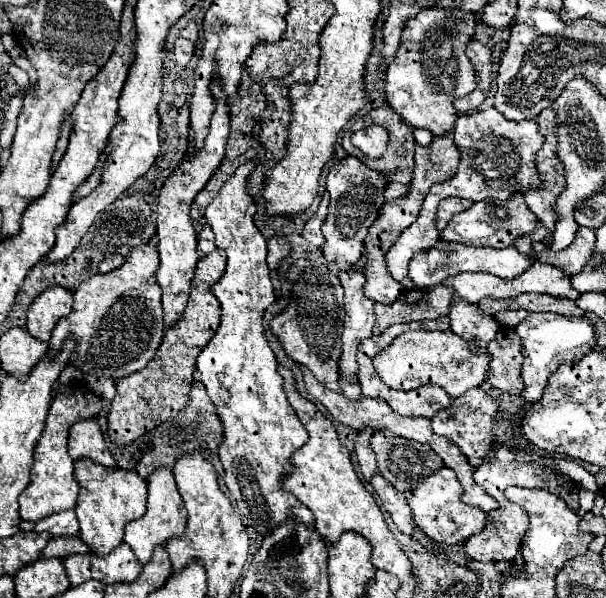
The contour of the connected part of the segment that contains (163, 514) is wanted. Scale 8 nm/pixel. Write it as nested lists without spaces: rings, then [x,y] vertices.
[[[157,469],[149,477],[147,485],[149,485],[147,513],[143,515],[143,519],[127,523],[127,527],[125,527],[125,539],[123,539],[133,549],[135,557],[137,557],[137,561],[141,565],[145,565],[145,563],[151,561],[151,555],[153,555],[155,547],[165,545],[171,537],[183,537],[185,525],[187,525],[187,509],[185,509],[183,501],[181,501],[179,491],[177,491],[173,473],[169,469]]]

